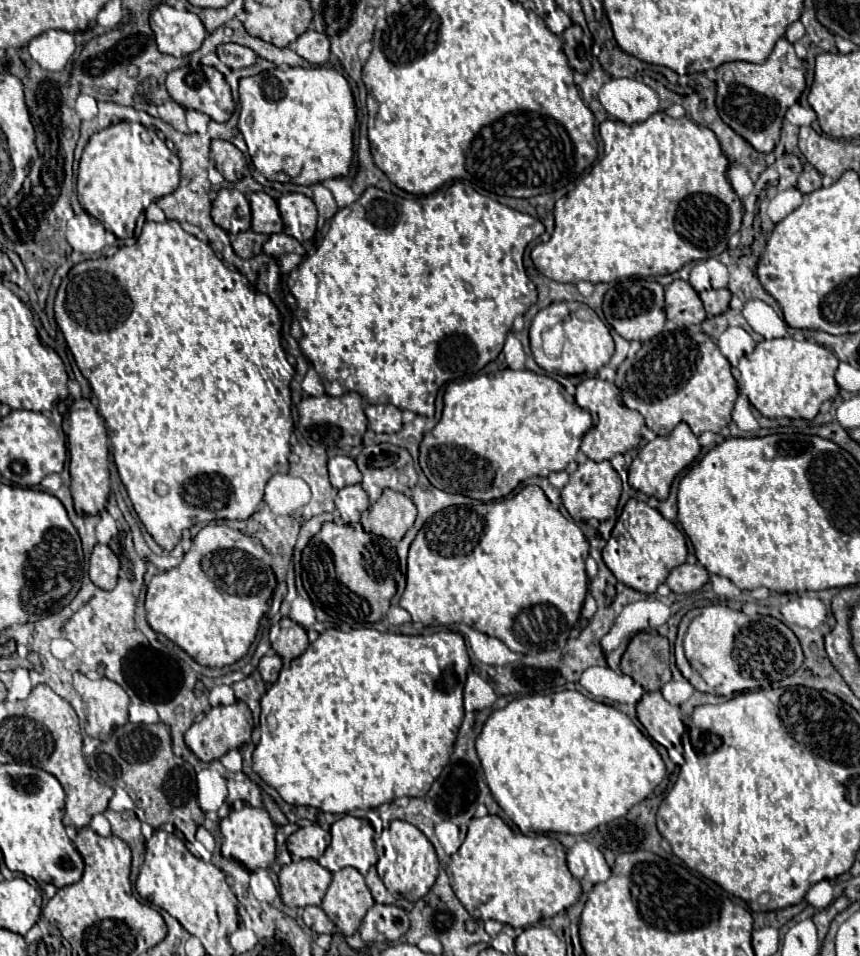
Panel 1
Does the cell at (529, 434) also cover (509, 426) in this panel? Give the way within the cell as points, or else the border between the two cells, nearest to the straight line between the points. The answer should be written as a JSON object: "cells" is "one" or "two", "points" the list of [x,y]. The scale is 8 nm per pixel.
{"cells":"one","points":[[515,439]]}

